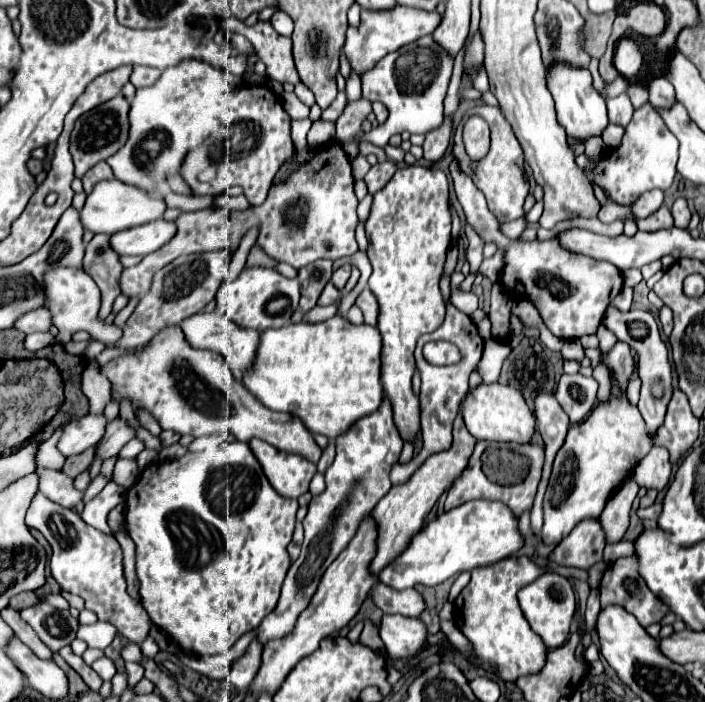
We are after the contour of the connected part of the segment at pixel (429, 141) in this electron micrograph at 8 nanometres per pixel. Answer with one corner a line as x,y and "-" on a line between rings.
445,115
443,117
443,123
435,129
435,131
429,131
425,135
425,143
423,143
423,151
425,151
425,159
435,163
439,161
447,147
449,147
449,139
451,139
451,131
453,131
453,115

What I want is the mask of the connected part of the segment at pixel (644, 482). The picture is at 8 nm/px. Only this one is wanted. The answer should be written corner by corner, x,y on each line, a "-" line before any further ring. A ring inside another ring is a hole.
653,447
641,461
639,467
633,471
633,479
641,487
655,487
661,491
671,477
671,463
669,463
669,451
665,447

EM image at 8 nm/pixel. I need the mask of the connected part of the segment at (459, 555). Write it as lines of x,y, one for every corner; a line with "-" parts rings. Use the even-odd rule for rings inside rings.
467,501
451,511
445,511
433,521
427,521
405,551
393,559
377,577
393,589
409,589
419,585
433,587
463,571
497,563
523,547
523,537
517,531
517,517
499,501

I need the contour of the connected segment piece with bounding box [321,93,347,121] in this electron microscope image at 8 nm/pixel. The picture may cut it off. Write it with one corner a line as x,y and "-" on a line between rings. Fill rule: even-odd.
339,93
339,95
337,95
337,99
331,103
331,107
329,107
327,111
323,111
321,119
327,119
327,121
337,121
337,117
343,113
345,105
347,105
347,97
345,97
345,93

